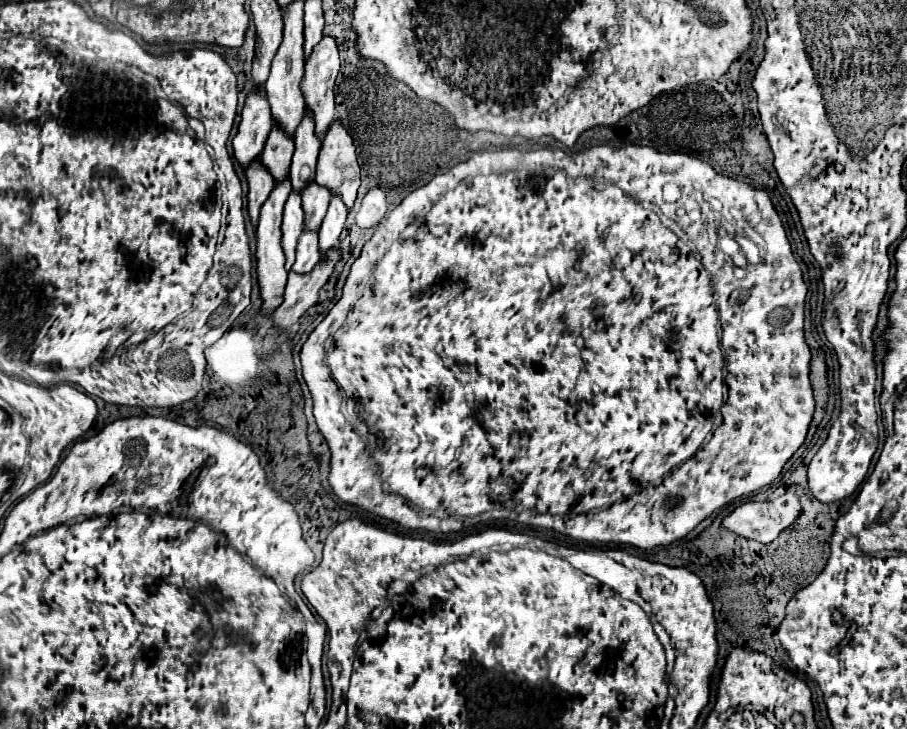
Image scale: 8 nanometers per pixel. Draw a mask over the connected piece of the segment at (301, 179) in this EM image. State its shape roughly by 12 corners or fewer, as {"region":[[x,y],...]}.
{"region":[[307,112],[295,130],[293,192],[315,180],[321,140]]}

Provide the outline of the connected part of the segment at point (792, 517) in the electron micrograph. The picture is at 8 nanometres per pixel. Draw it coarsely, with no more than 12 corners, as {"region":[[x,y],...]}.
{"region":[[799,496],[741,504],[723,520],[767,544],[799,518]]}

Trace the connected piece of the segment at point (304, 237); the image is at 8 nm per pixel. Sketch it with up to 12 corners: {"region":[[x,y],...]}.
{"region":[[303,232],[293,272],[305,274],[319,262],[317,232]]}

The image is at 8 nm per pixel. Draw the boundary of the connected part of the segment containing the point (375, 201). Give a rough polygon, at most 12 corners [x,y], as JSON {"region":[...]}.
{"region":[[373,188],[355,216],[359,228],[375,228],[387,212],[385,194]]}

